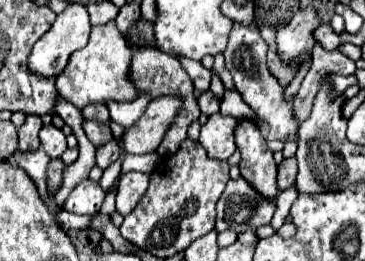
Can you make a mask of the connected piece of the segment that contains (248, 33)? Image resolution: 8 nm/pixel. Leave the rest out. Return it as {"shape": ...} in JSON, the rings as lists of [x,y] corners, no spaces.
{"shape":[[[233,24],[229,42],[227,42],[227,50],[225,54],[225,66],[231,72],[233,80],[235,80],[235,88],[241,92],[243,100],[255,110],[257,118],[265,124],[269,124],[269,134],[267,140],[281,140],[281,142],[297,142],[299,136],[299,120],[293,112],[293,102],[295,96],[291,100],[285,100],[285,88],[279,84],[279,80],[271,74],[271,70],[267,68],[267,44],[261,38],[259,30],[255,24],[251,26],[241,26],[241,24]]]}

